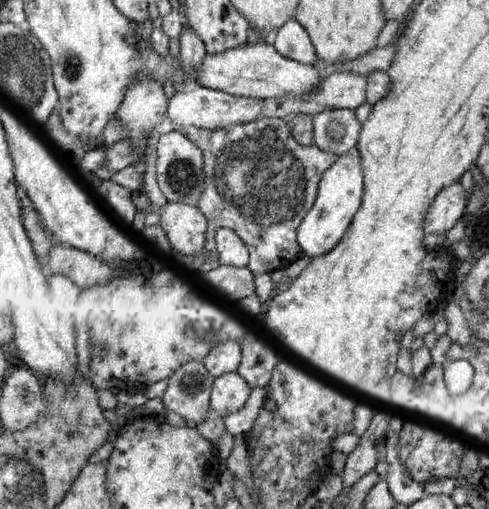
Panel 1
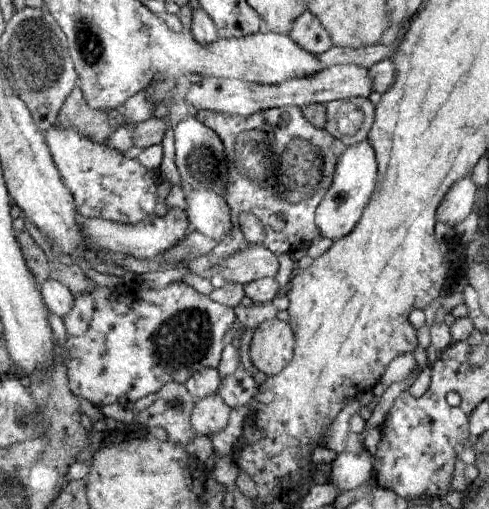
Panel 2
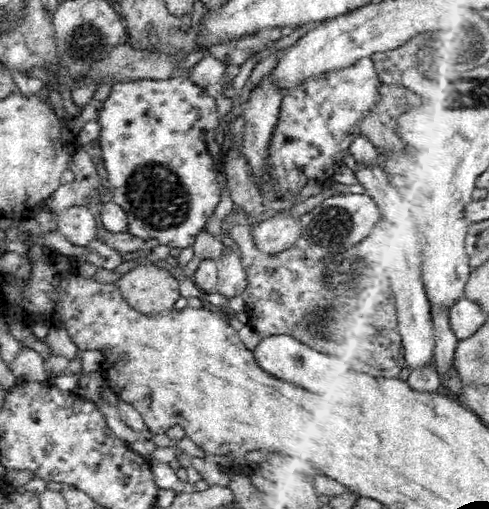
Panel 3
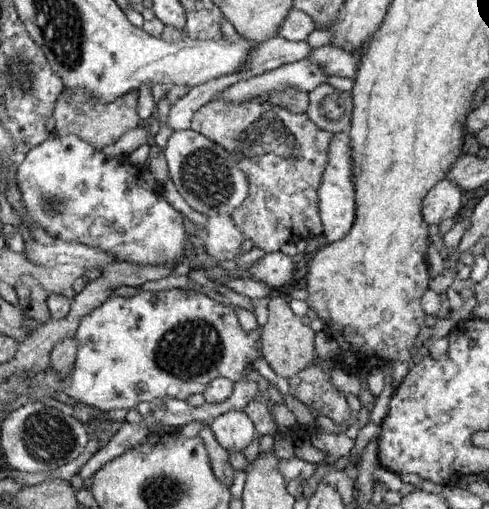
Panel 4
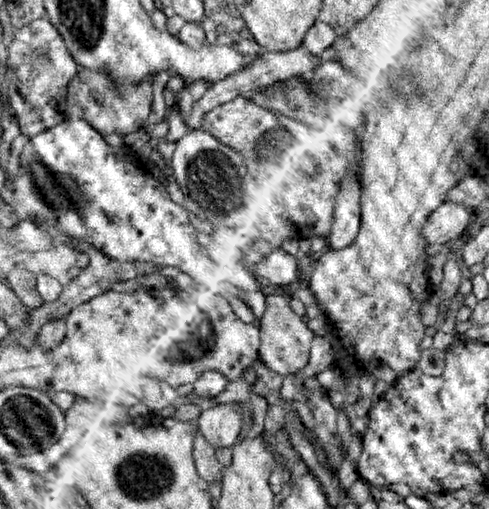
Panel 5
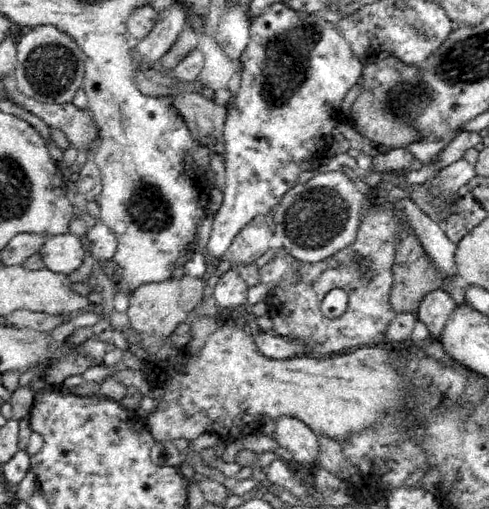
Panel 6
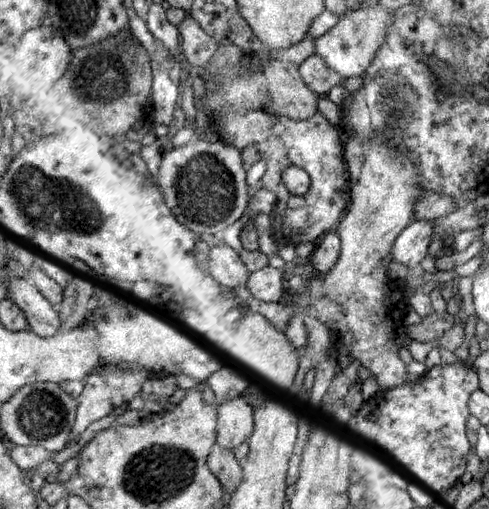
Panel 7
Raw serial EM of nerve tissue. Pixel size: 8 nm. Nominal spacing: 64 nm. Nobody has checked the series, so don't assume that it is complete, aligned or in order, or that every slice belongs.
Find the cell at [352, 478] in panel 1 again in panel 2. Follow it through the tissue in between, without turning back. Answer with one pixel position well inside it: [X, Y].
[351, 470]

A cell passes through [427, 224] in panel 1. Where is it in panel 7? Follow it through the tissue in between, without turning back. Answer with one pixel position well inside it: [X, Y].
[415, 244]

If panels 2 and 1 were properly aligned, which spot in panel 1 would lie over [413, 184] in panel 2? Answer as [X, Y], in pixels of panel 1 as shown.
[397, 198]

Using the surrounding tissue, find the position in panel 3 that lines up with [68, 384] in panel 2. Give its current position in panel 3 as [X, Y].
[116, 83]

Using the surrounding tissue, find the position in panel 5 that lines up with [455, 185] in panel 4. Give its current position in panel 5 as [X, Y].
[465, 202]

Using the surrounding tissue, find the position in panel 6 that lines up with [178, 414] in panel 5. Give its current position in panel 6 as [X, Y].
[70, 211]

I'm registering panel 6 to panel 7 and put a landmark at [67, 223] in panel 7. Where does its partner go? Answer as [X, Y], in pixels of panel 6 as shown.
[269, 76]

